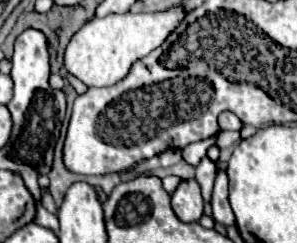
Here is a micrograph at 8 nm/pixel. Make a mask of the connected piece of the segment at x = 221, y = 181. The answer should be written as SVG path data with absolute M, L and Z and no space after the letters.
M217 170L211 206L213 206L215 222L219 222L223 226L233 226L235 224L235 216L233 216L233 210L231 210L229 200L227 200L227 174L225 174L225 170Z

